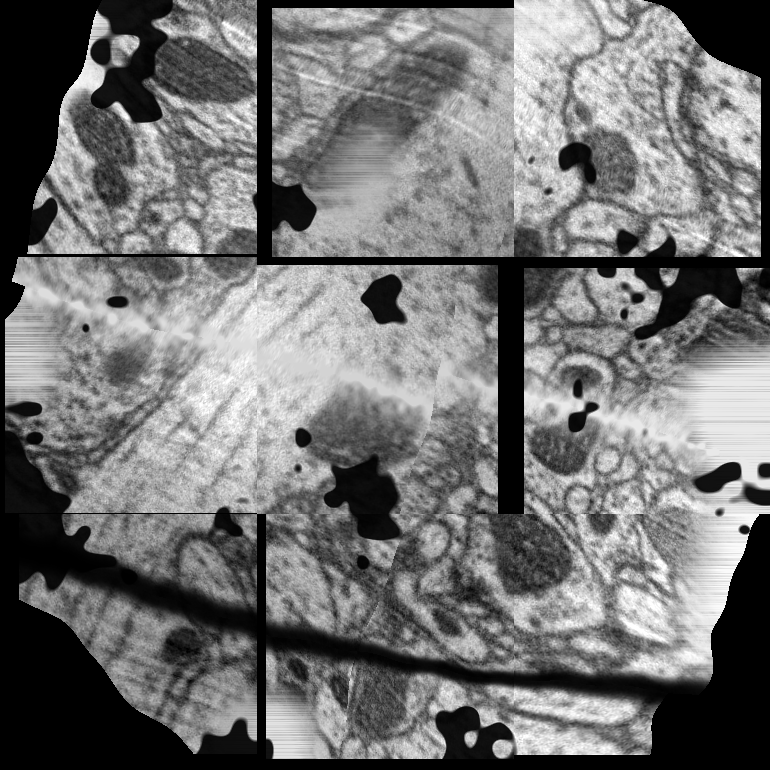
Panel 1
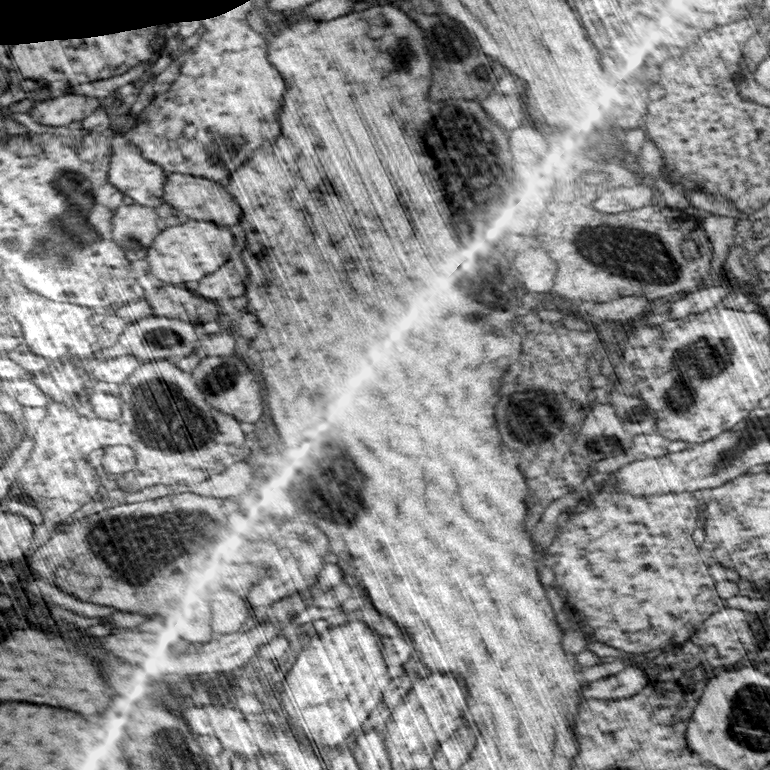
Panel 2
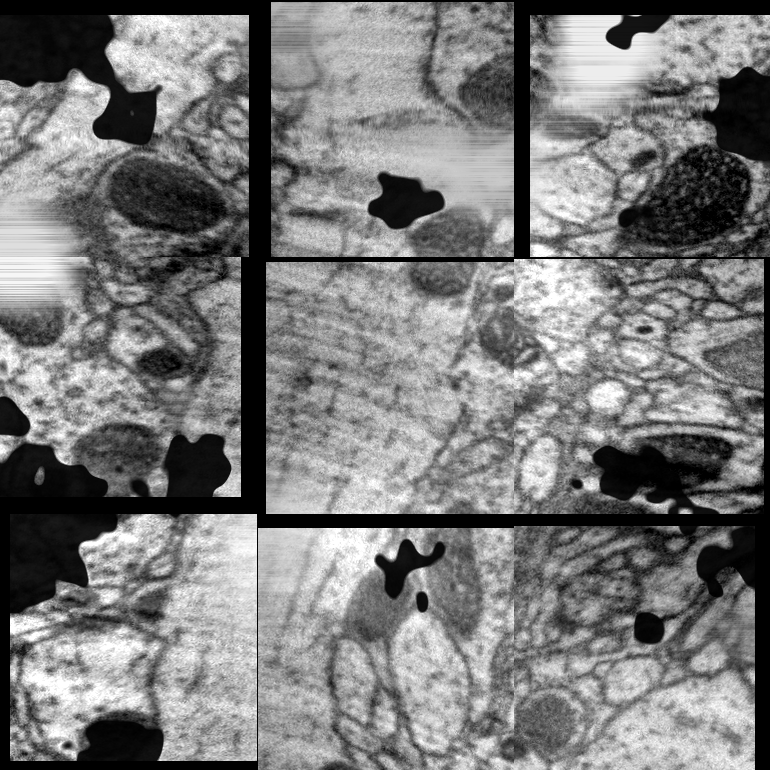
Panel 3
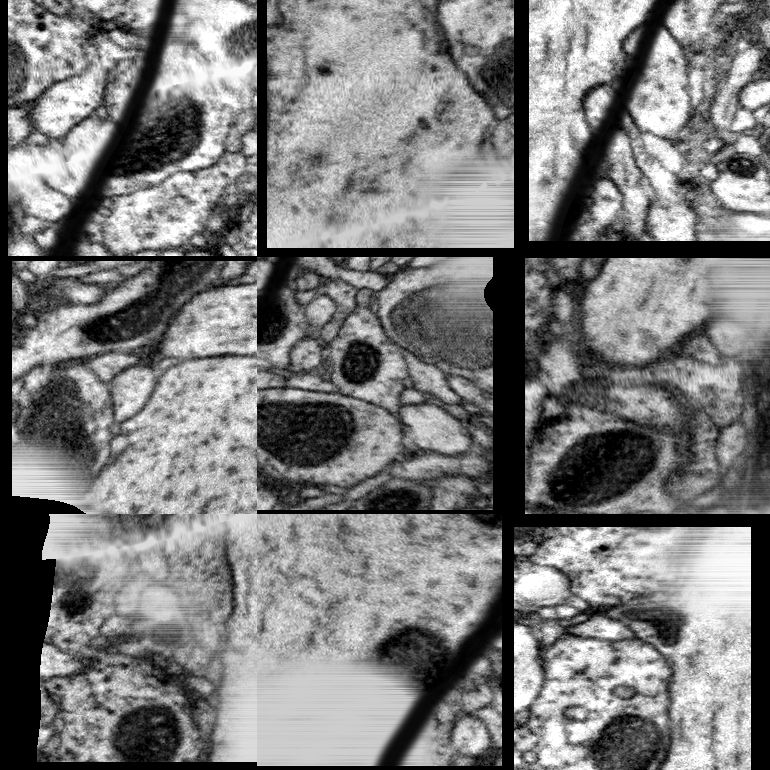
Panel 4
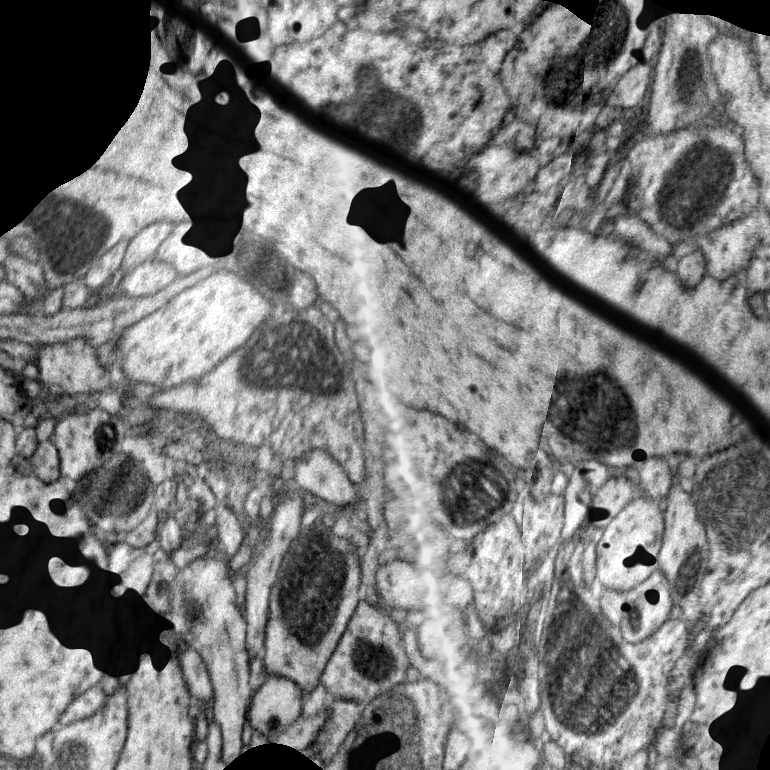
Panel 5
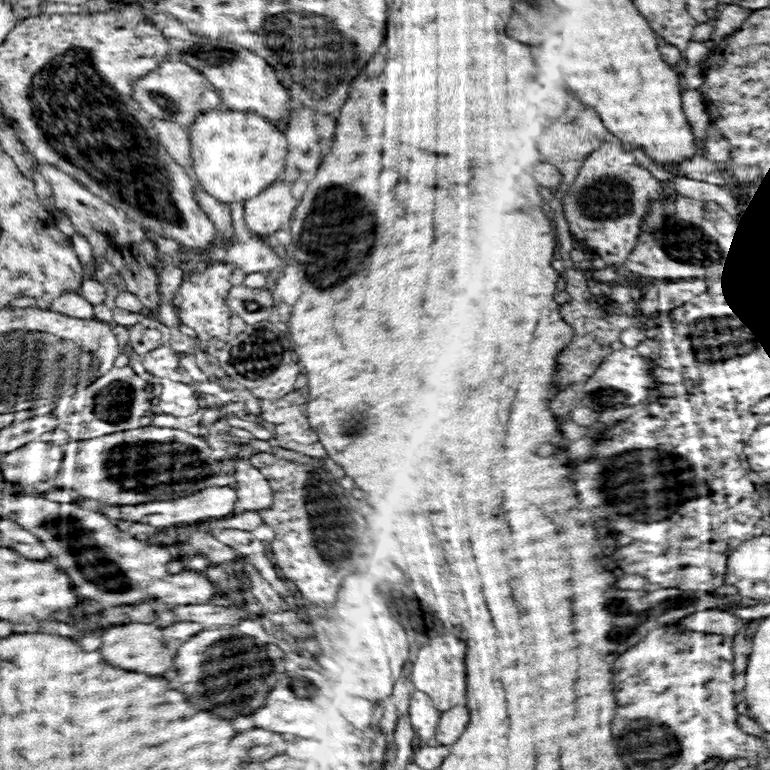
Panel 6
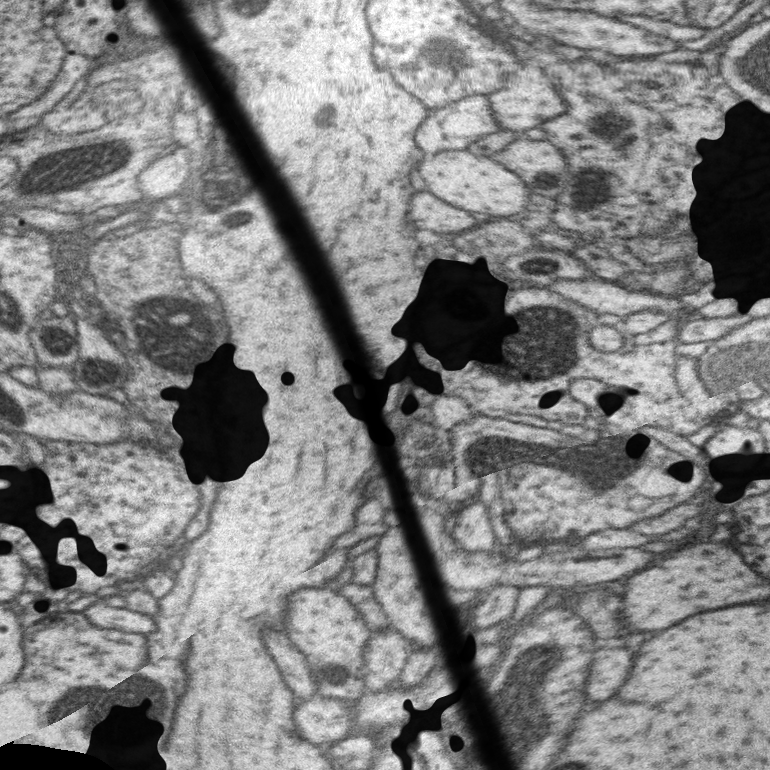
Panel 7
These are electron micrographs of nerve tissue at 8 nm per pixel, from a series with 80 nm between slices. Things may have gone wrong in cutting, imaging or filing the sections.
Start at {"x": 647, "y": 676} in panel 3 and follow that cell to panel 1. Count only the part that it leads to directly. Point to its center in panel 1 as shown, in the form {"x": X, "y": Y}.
{"x": 449, "y": 697}

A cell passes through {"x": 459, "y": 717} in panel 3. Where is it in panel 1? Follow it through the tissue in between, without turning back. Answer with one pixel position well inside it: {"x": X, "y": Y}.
{"x": 290, "y": 596}

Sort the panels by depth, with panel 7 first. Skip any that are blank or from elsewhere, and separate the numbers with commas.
7, 2, 1, 4, 6, 5, 3

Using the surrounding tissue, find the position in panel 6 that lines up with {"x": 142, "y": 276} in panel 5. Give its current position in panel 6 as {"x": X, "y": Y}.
{"x": 421, "y": 718}

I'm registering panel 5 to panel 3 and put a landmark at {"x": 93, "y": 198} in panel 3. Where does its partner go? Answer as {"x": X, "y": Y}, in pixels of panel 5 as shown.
{"x": 703, "y": 120}

